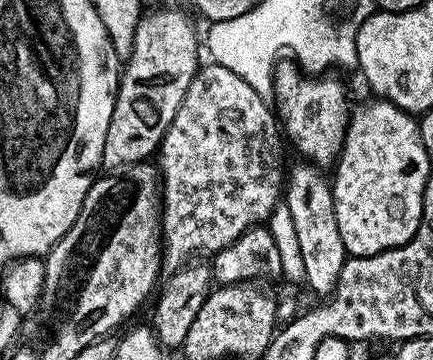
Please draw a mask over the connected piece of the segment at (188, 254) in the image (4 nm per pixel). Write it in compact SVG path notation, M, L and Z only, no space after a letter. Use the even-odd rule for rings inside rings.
M211 61L208 64L208 67L206 64L200 66L199 70L196 71L193 81L181 101L181 109L177 109L169 129L163 134L163 142L160 143L157 152L157 170L161 176L162 270L167 273L180 271L182 267L188 266L196 257L203 257L206 251L214 253L233 245L233 241L237 241L237 237L241 237L241 233L245 233L250 227L266 224L276 207L280 206L281 196L284 194L284 140L281 138L281 127L277 122L276 112L272 110L264 96L257 94L249 85L245 85L245 81L241 81L241 77L229 73L229 69L225 69L220 63Z

